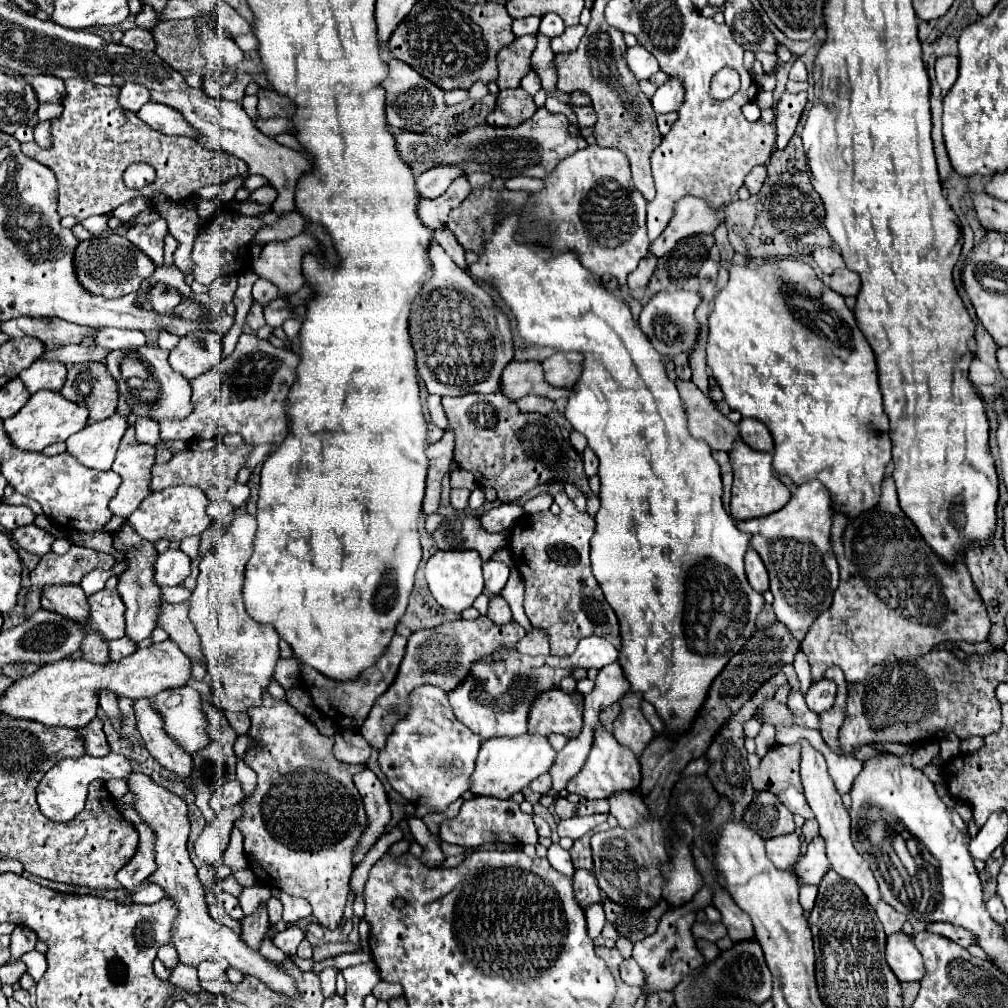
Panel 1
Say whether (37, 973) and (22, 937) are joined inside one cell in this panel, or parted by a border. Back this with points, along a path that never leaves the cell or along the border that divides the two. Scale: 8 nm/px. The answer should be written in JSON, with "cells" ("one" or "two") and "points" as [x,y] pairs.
{"cells":"two","points":[[20,960],[24,954],[36,950],[36,945],[39,941]]}

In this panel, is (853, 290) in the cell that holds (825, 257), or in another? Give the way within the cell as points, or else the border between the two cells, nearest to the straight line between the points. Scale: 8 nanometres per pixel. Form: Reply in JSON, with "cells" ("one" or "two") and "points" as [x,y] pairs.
{"cells":"two","points":[[827,279],[830,277],[830,275],[833,275],[833,272],[836,272],[837,270],[846,267]]}

